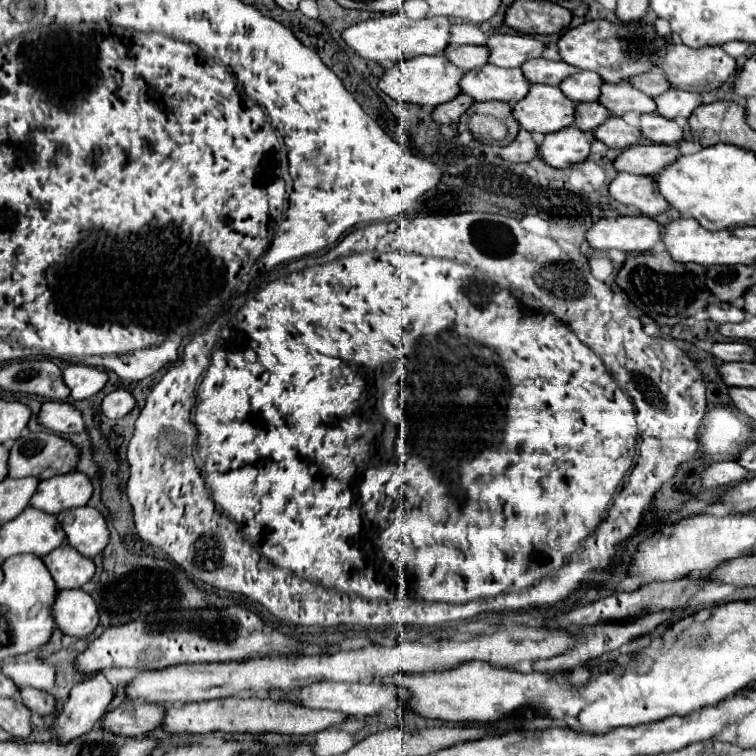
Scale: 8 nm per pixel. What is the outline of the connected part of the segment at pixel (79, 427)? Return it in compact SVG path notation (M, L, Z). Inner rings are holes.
M48 400L40 410L40 424L48 430L70 434L70 432L86 432L86 424L82 412L74 408L70 402Z

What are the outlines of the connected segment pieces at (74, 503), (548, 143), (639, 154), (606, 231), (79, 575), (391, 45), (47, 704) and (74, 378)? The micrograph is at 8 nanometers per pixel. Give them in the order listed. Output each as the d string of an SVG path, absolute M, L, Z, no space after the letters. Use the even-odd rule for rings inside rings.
M68 472L62 476L52 476L38 484L30 506L40 508L50 514L60 514L68 508L86 506L94 488L84 472Z
M568 126L560 132L546 134L540 146L540 158L544 158L544 162L554 168L566 168L570 164L584 162L590 154L592 142L594 142L592 132Z
M634 144L626 148L614 162L620 172L646 174L654 176L662 172L680 156L680 148L676 144Z
M648 216L602 218L588 230L588 242L596 250L618 248L624 252L648 252L662 236L662 226Z
M62 544L60 548L56 548L50 554L46 554L44 556L44 564L50 570L58 590L80 588L96 572L96 566L94 566L92 558L82 556L70 544Z
M392 12L384 14L380 18L368 18L362 20L348 30L344 30L346 44L358 52L360 56L374 60L374 62L402 62L410 60L422 54L442 54L444 48L450 44L450 18L446 16L434 16L434 18L422 18L422 20L410 20L404 12Z
M22 688L22 698L24 698L24 704L32 712L36 712L38 716L52 716L52 714L56 714L56 700L48 692Z
M84 364L66 366L62 376L64 376L64 382L68 384L68 388L72 390L70 396L74 400L84 400L84 398L94 396L108 382L106 372L102 372L98 368L92 368L92 366L84 366Z

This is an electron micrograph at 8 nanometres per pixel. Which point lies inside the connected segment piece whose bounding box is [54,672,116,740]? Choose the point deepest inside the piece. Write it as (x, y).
(88, 701)

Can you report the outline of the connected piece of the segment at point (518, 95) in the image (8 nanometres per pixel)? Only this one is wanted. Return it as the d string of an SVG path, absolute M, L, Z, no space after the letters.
M484 64L482 68L466 72L460 80L460 88L476 102L500 100L516 104L528 94L530 82L520 68L500 68L494 64Z

